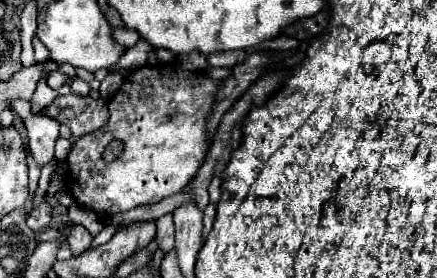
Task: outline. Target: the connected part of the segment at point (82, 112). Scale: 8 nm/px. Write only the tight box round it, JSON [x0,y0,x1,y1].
[44,93,108,146]

